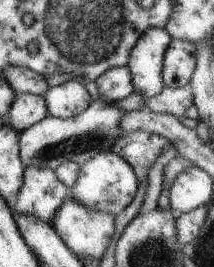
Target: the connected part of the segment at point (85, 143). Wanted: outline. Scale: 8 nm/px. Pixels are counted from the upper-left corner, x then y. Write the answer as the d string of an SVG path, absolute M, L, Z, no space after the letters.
M101 96L93 99L83 112L68 119L58 119L48 114L19 134L21 162L24 167L37 165L53 170L66 162L81 166L100 152L112 150L116 140L123 134L120 122L124 114L114 103Z

